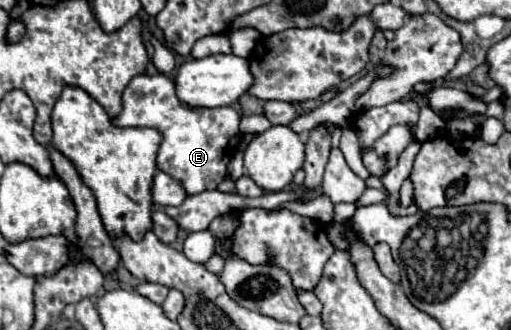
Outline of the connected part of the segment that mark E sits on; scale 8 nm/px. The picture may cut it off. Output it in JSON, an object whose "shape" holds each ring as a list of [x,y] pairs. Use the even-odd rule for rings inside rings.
{"shape":[[[166,74],[156,76],[136,76],[126,86],[124,108],[112,122],[116,126],[150,126],[162,134],[162,144],[158,150],[156,166],[180,180],[188,194],[198,194],[204,190],[216,190],[216,186],[226,178],[226,166],[236,152],[240,138],[240,114],[232,106],[222,108],[190,108],[176,96],[174,80]]]}

